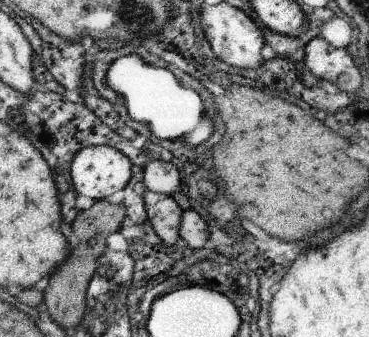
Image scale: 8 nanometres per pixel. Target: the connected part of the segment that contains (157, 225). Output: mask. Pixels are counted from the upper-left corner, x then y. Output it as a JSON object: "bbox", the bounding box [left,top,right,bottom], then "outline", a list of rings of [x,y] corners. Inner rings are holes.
{"bbox":[143,192,183,246],"outline":[[[145,192],[143,202],[147,210],[147,222],[151,224],[155,234],[161,238],[161,242],[171,246],[175,244],[175,240],[181,240],[179,224],[181,224],[183,210],[179,210],[175,200],[165,194]]]}

